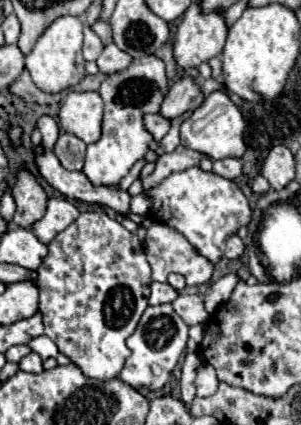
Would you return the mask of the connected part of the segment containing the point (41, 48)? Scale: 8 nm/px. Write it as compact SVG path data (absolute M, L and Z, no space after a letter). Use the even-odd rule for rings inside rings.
M62 16L50 24L50 28L40 36L34 50L26 56L26 70L30 72L34 84L48 94L62 92L76 86L84 76L86 60L82 58L82 22L74 16Z

